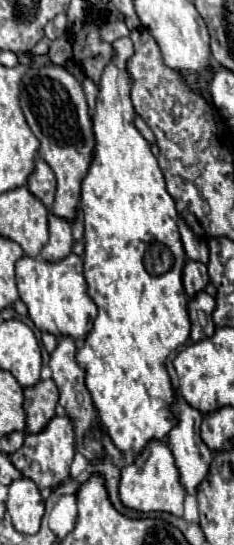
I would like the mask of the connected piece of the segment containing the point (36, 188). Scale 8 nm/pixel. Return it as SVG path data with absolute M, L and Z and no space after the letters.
M40 156L34 158L34 166L36 166L36 170L28 178L28 188L46 208L50 208L54 202L54 194L56 194L54 172Z

